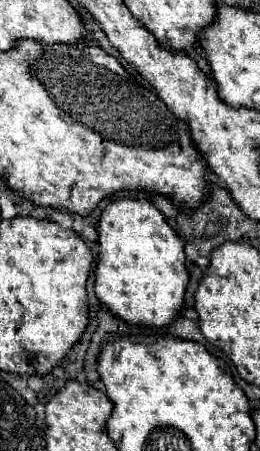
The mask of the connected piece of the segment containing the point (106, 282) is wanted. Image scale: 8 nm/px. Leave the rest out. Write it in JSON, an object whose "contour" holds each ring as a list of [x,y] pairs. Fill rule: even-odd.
{"contour":[[[118,199],[106,205],[98,223],[98,245],[100,257],[96,267],[96,295],[100,303],[104,303],[116,317],[130,325],[146,325],[146,327],[168,327],[184,307],[184,293],[190,281],[190,273],[186,269],[184,241],[174,233],[174,229],[166,223],[164,215],[148,201],[136,199]]]}

